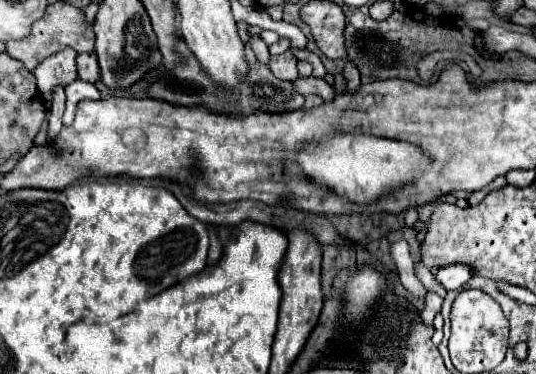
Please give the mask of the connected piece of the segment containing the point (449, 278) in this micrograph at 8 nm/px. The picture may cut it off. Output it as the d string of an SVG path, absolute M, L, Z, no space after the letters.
M452 264L450 268L440 268L434 278L446 288L446 290L456 290L460 288L466 280L470 280L474 276L474 272L470 272L470 268L466 270L464 264Z

